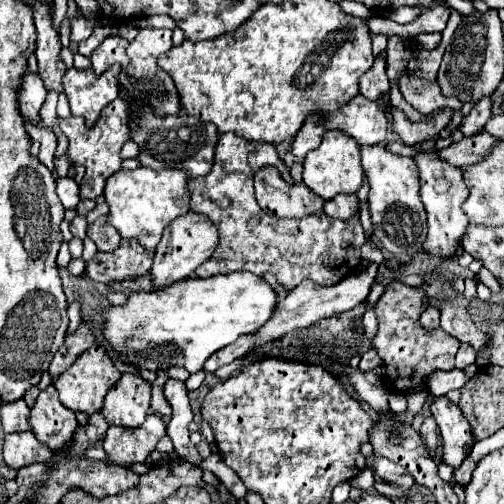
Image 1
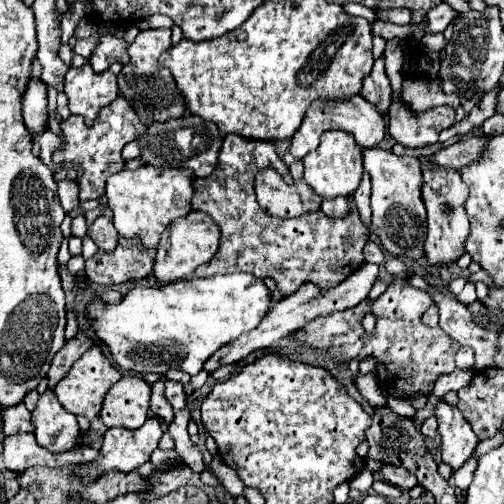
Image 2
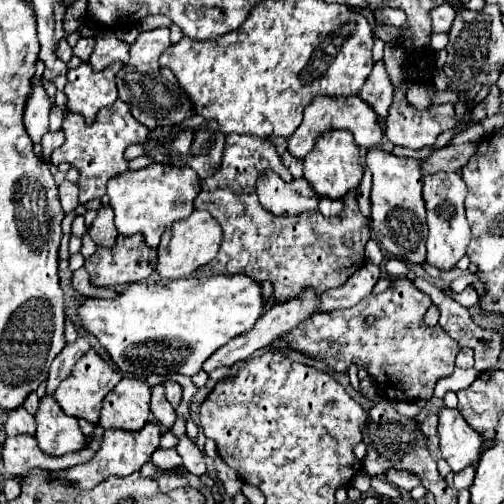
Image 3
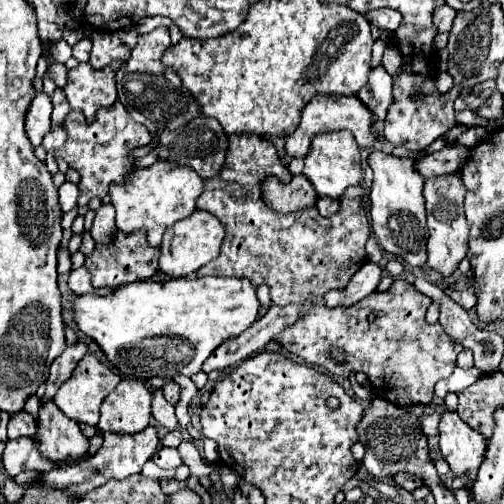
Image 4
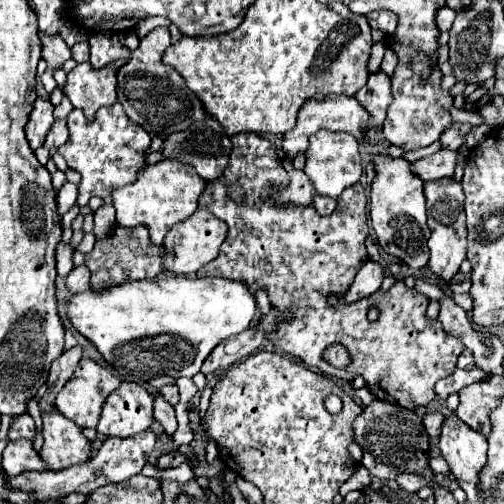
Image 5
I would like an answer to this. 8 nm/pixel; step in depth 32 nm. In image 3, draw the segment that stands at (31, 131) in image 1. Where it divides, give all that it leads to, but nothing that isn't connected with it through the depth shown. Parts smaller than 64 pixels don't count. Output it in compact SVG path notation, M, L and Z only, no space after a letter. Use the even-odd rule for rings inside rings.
M58 130L58 132L48 132L44 138L42 138L42 150L44 150L44 162L48 162L48 156L52 154L54 148L60 148L64 144L64 132Z

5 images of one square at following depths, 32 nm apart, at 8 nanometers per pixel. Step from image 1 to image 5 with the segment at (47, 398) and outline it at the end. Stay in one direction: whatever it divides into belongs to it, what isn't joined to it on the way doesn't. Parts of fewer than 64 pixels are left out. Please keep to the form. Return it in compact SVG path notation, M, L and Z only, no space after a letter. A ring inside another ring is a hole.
M56 408L42 414L44 420L44 446L40 458L46 470L66 470L76 464L90 460L90 442L84 438L82 430L64 418Z

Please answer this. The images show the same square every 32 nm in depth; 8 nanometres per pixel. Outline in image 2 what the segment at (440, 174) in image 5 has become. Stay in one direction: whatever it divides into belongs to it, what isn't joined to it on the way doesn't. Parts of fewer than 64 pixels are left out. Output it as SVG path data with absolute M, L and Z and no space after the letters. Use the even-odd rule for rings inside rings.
M480 136L480 138L470 138L446 148L440 148L436 154L432 154L432 164L434 166L442 166L442 168L452 168L452 170L460 170L462 166L470 164L472 160L476 160L476 156L480 156L480 152L484 150L488 142L488 136Z

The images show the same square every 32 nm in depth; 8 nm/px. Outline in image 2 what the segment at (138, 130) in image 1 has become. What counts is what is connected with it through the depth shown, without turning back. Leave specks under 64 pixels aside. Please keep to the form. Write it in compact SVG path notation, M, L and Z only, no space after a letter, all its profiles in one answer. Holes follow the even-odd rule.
M184 116L184 120L170 120L166 124L160 124L160 122L154 122L152 126L148 126L148 132L144 138L138 140L138 144L142 146L142 158L146 160L156 160L154 166L176 166L176 168L190 168L194 170L196 176L200 178L206 178L208 174L214 172L216 168L216 158L218 158L218 152L220 152L220 144L222 144L222 134L218 132L216 124L212 122L206 122L206 120L200 120L200 116Z

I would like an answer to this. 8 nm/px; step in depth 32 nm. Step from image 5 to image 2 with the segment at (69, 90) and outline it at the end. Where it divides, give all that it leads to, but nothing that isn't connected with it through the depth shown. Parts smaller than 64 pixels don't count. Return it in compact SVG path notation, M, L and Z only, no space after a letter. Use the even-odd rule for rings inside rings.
M84 64L82 68L70 68L64 84L70 112L84 116L86 124L90 126L96 120L96 114L118 98L116 74L120 68L120 64L114 64L100 74L96 74L90 64Z

